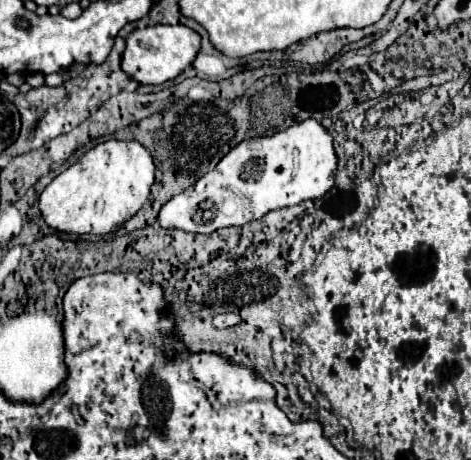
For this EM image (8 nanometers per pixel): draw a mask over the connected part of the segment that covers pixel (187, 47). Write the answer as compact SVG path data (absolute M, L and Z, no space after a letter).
M157 24L133 30L125 40L125 52L121 56L121 70L137 80L139 84L163 84L175 80L197 56L201 48L201 38L191 28L177 24Z

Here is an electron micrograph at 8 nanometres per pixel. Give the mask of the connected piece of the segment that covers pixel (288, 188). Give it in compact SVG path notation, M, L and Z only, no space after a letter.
M313 118L293 124L273 136L243 140L219 166L201 176L193 186L173 196L159 210L161 228L211 234L227 226L243 226L271 210L301 204L303 200L323 198L333 188L337 156L331 134Z

